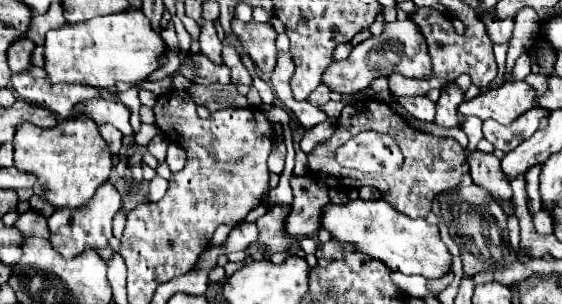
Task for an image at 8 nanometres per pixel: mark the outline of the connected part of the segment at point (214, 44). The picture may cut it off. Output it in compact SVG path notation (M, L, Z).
M203 21L199 45L201 45L201 53L203 53L209 61L213 61L213 63L217 63L217 65L223 65L223 59L221 59L223 43L219 41L219 37L217 37L217 33L215 33L213 21Z

